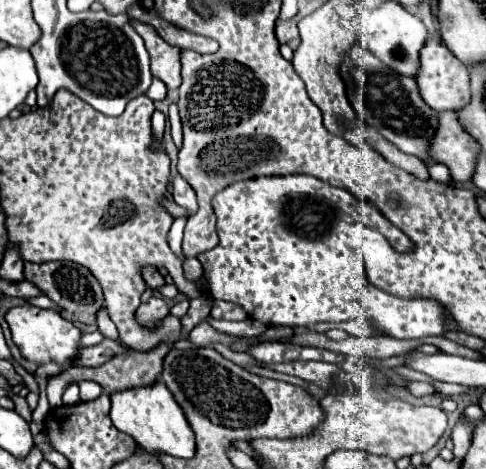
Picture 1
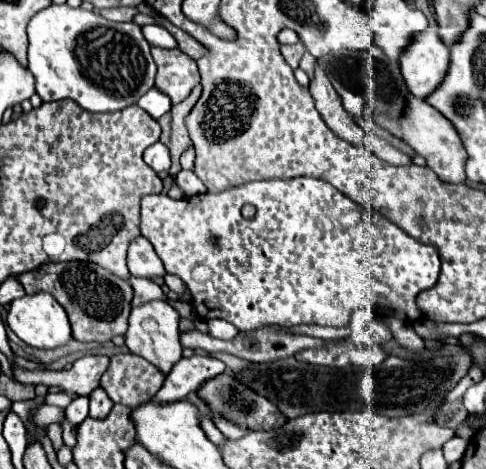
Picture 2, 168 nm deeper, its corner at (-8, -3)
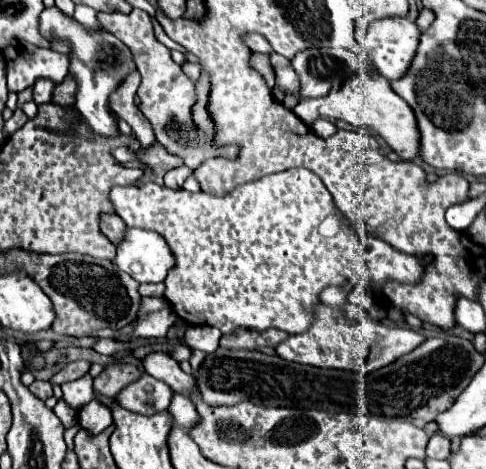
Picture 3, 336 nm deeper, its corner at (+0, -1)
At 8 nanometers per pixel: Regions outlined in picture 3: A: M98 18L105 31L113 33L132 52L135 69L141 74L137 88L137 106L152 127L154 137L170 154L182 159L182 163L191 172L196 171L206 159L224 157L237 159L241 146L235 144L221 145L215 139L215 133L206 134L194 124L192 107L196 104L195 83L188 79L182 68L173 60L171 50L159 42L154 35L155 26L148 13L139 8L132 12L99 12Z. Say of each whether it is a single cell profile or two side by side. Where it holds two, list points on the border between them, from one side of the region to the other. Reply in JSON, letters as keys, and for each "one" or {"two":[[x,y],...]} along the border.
{"A":"one"}

